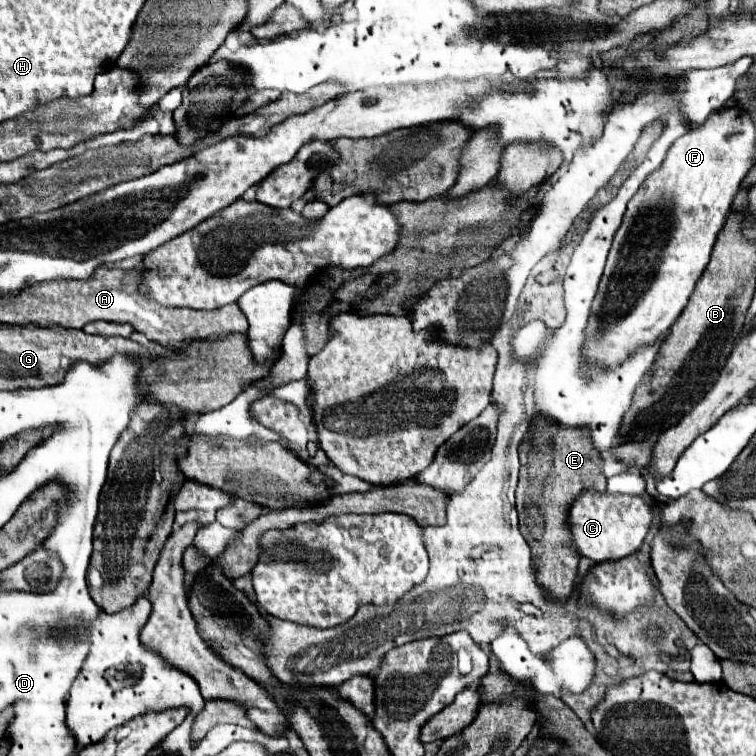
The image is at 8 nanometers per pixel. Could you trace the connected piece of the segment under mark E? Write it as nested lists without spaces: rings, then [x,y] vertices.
[[[536,418],[530,426],[524,444],[520,446],[520,482],[516,490],[516,508],[520,514],[520,532],[532,548],[532,556],[538,564],[538,580],[550,592],[552,598],[566,600],[578,582],[580,554],[570,544],[570,504],[584,490],[606,490],[606,478],[602,474],[600,452],[594,448],[590,436],[584,430],[562,428]]]

